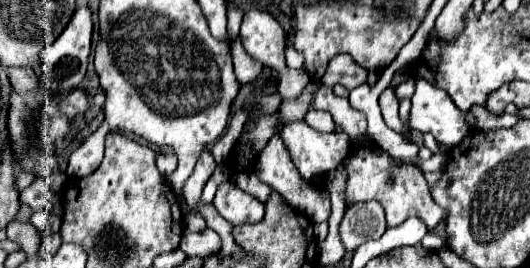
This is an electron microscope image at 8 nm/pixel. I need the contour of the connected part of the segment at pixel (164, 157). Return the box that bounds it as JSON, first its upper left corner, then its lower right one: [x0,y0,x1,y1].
[156,152,178,178]

